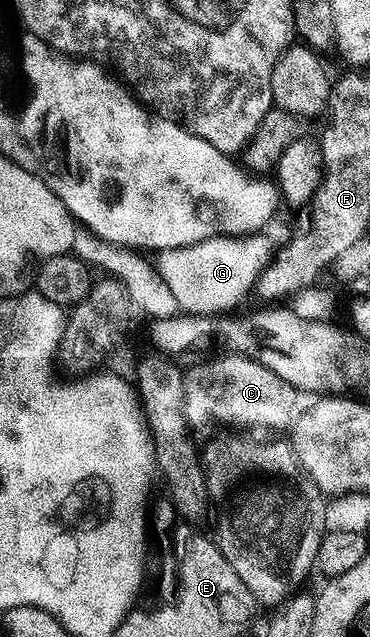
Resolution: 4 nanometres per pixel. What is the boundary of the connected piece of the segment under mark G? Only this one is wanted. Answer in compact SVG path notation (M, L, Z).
M218 236L178 250L156 251L155 270L171 288L177 310L185 314L219 316L237 306L256 287L258 278L274 257L265 236Z

